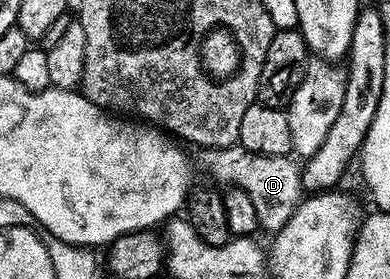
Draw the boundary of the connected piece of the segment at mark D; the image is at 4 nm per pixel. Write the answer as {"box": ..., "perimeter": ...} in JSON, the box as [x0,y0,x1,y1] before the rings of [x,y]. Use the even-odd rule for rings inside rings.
{"box":[199,146,305,234],"perimeter":[[[239,146],[205,148],[199,155],[201,162],[212,171],[213,178],[221,180],[221,185],[235,186],[246,190],[246,194],[250,194],[250,199],[254,202],[254,210],[258,210],[260,228],[268,231],[269,234],[275,234],[282,226],[286,226],[286,222],[292,217],[305,195],[301,165],[291,155],[254,154]]]}

